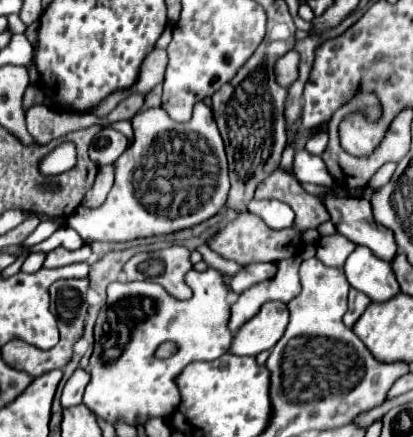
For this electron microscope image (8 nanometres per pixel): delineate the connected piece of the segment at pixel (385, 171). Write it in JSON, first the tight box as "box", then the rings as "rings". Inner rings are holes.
{"box":[369,163,397,187],"rings":[[[387,163],[387,165],[383,165],[375,175],[373,175],[373,179],[369,181],[369,185],[371,187],[383,187],[383,185],[387,185],[389,181],[391,181],[391,177],[393,177],[393,173],[395,173],[395,169],[397,169],[397,163]]]}

